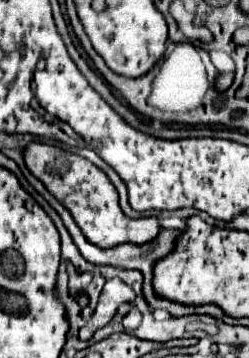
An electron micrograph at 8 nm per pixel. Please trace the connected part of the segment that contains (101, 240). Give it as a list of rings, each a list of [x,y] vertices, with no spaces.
[[[30,142],[22,154],[26,168],[48,188],[50,194],[54,194],[60,200],[62,206],[68,208],[74,222],[80,226],[80,230],[84,230],[84,236],[94,246],[112,248],[126,242],[144,244],[156,238],[156,234],[160,232],[158,218],[132,220],[124,216],[124,212],[118,206],[116,188],[112,186],[112,182],[108,182],[108,176],[86,158],[40,142]]]

